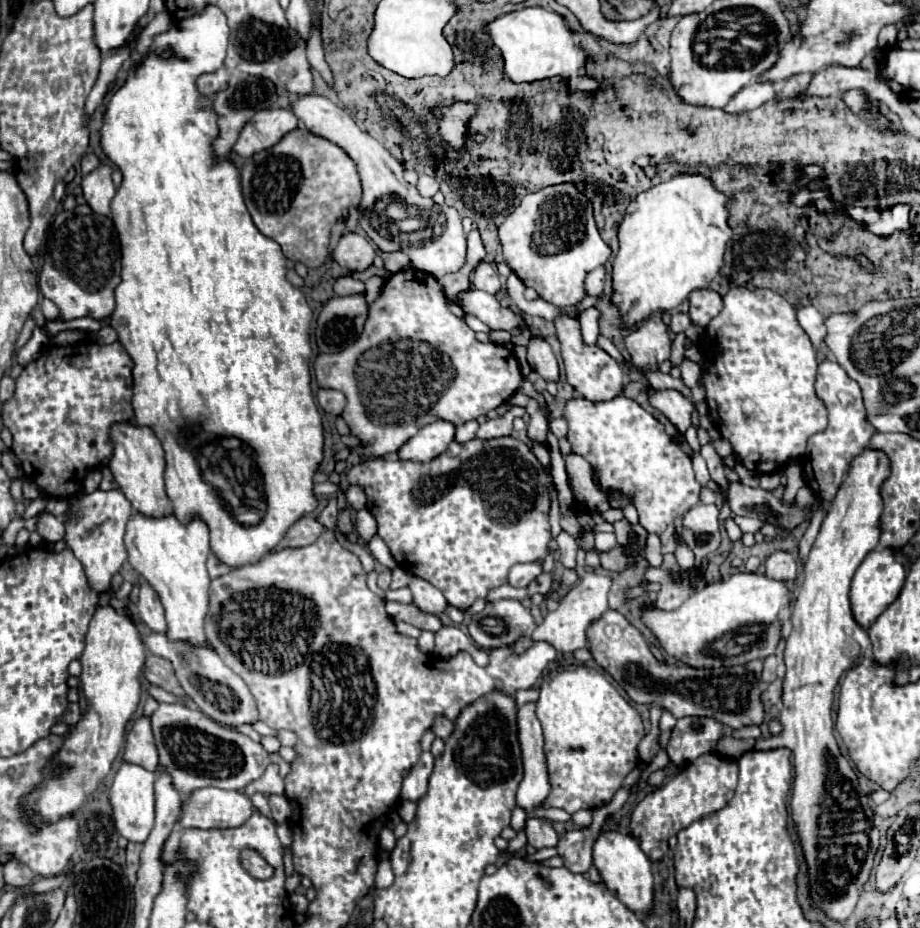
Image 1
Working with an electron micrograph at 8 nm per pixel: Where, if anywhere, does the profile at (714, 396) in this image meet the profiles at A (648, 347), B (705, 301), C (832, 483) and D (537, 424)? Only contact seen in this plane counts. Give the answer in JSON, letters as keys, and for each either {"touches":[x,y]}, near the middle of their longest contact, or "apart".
{"A":"apart","B":{"touches":[717,314]},"C":{"touches":[825,409]},"D":"apart"}

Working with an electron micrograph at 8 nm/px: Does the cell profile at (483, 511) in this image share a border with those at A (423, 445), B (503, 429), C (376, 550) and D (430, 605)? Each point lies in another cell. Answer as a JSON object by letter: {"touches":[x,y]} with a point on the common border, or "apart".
{"A":{"touches":[432,459]},"B":{"touches":[495,437]},"C":{"touches":[388,548]},"D":{"touches":[434,586]}}

